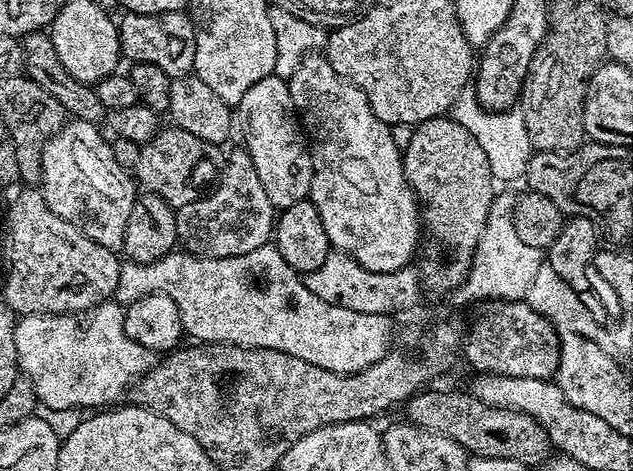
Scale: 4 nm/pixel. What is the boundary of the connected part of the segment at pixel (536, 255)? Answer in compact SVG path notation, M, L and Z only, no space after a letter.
M497 192L493 196L490 213L487 214L486 227L479 238L478 247L472 258L468 275L459 286L448 293L446 297L447 302L450 301L454 306L462 307L474 302L476 299L480 299L479 301L517 302L527 298L531 285L534 285L535 275L544 266L544 253L539 247L523 243L522 239L518 236L513 221L513 205L515 200L515 196L511 196L508 193Z

